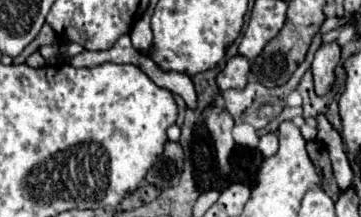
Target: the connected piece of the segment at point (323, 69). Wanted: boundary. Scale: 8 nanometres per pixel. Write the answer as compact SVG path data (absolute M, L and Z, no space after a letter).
M337 42L321 44L321 48L315 52L311 70L313 70L313 80L315 80L315 92L319 96L327 94L329 88L333 86L333 70L339 64L339 56L341 56L341 48Z

